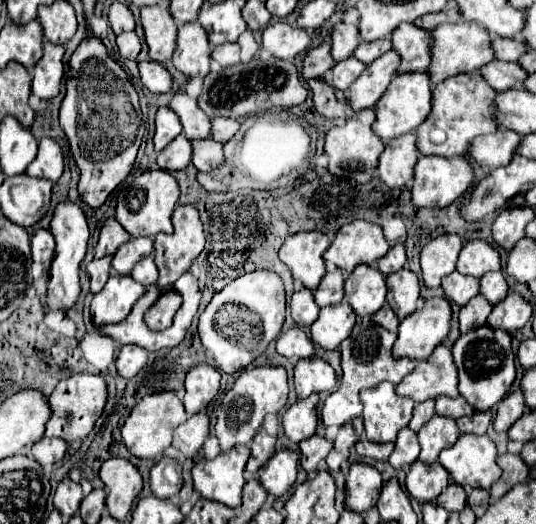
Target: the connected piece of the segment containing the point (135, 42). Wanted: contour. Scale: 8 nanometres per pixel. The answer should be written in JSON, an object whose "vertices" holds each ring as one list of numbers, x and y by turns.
{"vertices":[[135,31,117,35,115,43,117,43,117,51,119,51,119,55,123,59,137,59,137,55,141,51,141,41,139,41,139,37,137,37]]}

